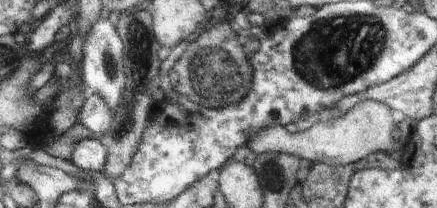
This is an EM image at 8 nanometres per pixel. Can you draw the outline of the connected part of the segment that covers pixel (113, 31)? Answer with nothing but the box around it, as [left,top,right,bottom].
[79,18,125,115]

